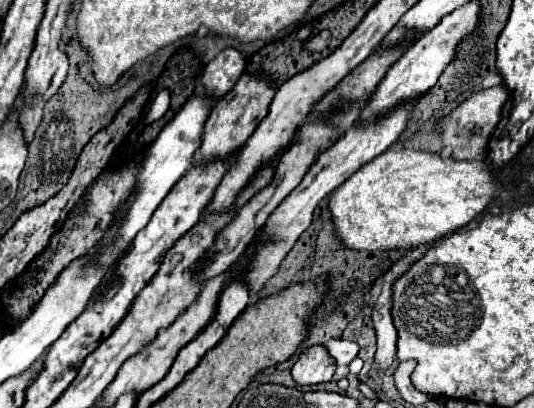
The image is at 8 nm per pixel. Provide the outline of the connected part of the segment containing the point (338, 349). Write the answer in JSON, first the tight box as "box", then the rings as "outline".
{"box":[323,339,359,365],"outline":[[[331,339],[331,341],[323,343],[323,347],[337,361],[337,365],[349,365],[351,359],[355,359],[357,351],[359,351],[359,345],[355,345],[353,341],[347,341],[347,339]]]}

